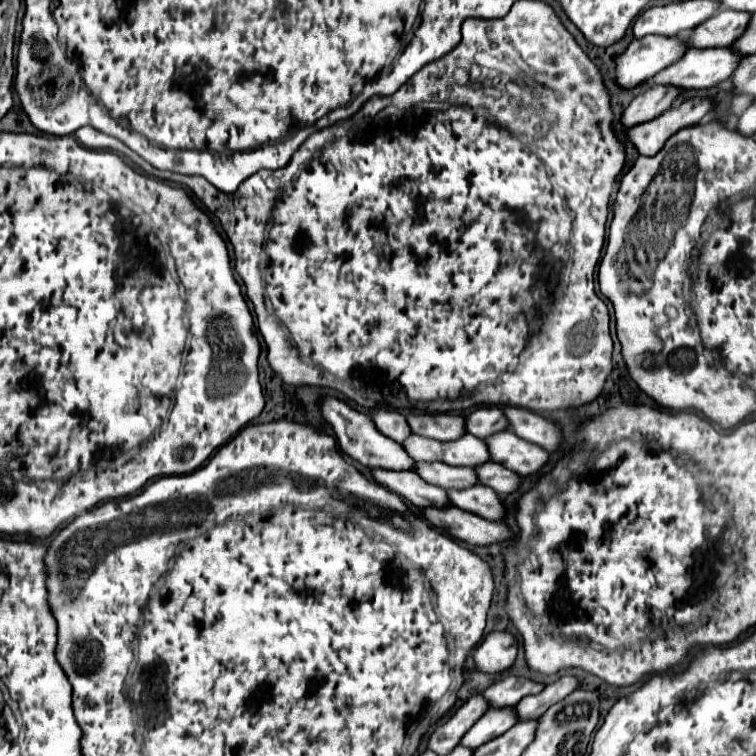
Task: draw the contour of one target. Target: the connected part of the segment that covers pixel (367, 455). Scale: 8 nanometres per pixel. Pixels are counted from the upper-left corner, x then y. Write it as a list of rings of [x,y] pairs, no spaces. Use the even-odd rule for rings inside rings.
[[[321,398],[319,402],[321,408],[321,416],[327,424],[331,424],[335,438],[339,442],[339,448],[343,454],[351,456],[353,460],[361,462],[363,466],[369,468],[387,468],[387,470],[413,470],[409,468],[409,454],[405,454],[405,450],[401,448],[401,444],[397,444],[395,440],[389,440],[387,436],[383,436],[373,422],[369,420],[369,416],[365,416],[363,412],[357,412],[355,408],[351,408],[347,402],[337,400],[337,398]]]

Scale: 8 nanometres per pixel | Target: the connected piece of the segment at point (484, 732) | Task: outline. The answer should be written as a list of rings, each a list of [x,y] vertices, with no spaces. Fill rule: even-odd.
[[[491,708],[469,728],[469,732],[465,732],[459,746],[475,750],[481,744],[493,740],[495,736],[507,732],[515,722],[517,720],[513,720],[513,708]]]

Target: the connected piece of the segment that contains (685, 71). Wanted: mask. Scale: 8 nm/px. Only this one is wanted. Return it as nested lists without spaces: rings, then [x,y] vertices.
[[[691,48],[681,60],[663,68],[649,80],[645,80],[645,88],[653,86],[675,86],[681,90],[701,90],[711,88],[729,78],[733,64],[737,64],[741,56],[733,56],[729,48]]]

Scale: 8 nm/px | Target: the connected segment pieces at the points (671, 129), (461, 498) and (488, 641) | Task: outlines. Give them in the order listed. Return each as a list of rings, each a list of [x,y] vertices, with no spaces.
[[[691,98],[671,106],[667,112],[649,122],[629,128],[625,134],[639,154],[655,156],[675,132],[699,124],[701,118],[711,112],[711,108],[713,102],[709,98]]]
[[[481,484],[463,488],[463,490],[445,490],[453,506],[477,514],[485,520],[499,520],[503,516],[503,504],[491,488]]]
[[[491,632],[485,640],[473,648],[475,668],[481,674],[501,674],[505,672],[517,656],[515,638],[509,632]]]

